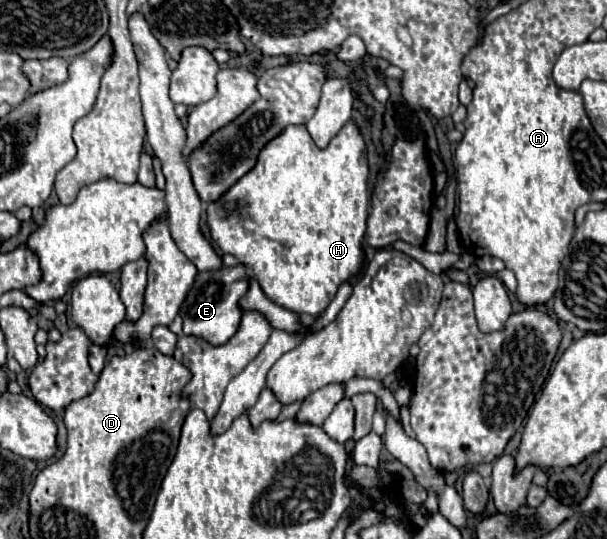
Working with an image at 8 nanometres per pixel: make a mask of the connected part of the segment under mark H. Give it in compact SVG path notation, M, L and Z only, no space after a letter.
M349 121L331 141L329 147L319 149L311 135L307 133L305 125L297 125L297 127L285 127L285 131L281 131L281 135L277 135L277 139L271 139L263 149L261 155L257 157L257 163L253 167L253 171L245 173L233 187L229 187L229 191L225 191L225 195L221 195L221 199L213 201L207 205L207 225L211 231L211 239L217 243L217 247L223 253L231 253L239 263L247 265L255 279L259 281L263 293L277 305L297 313L297 315L307 315L307 317L317 317L321 315L321 311L325 311L325 307L329 305L329 301L333 299L333 295L337 293L339 285L347 279L351 279L361 263L363 263L363 241L365 235L365 221L367 221L367 211L369 211L369 199L367 199L367 177L369 177L369 169L367 169L367 147L363 141L363 135L359 131L359 127Z

